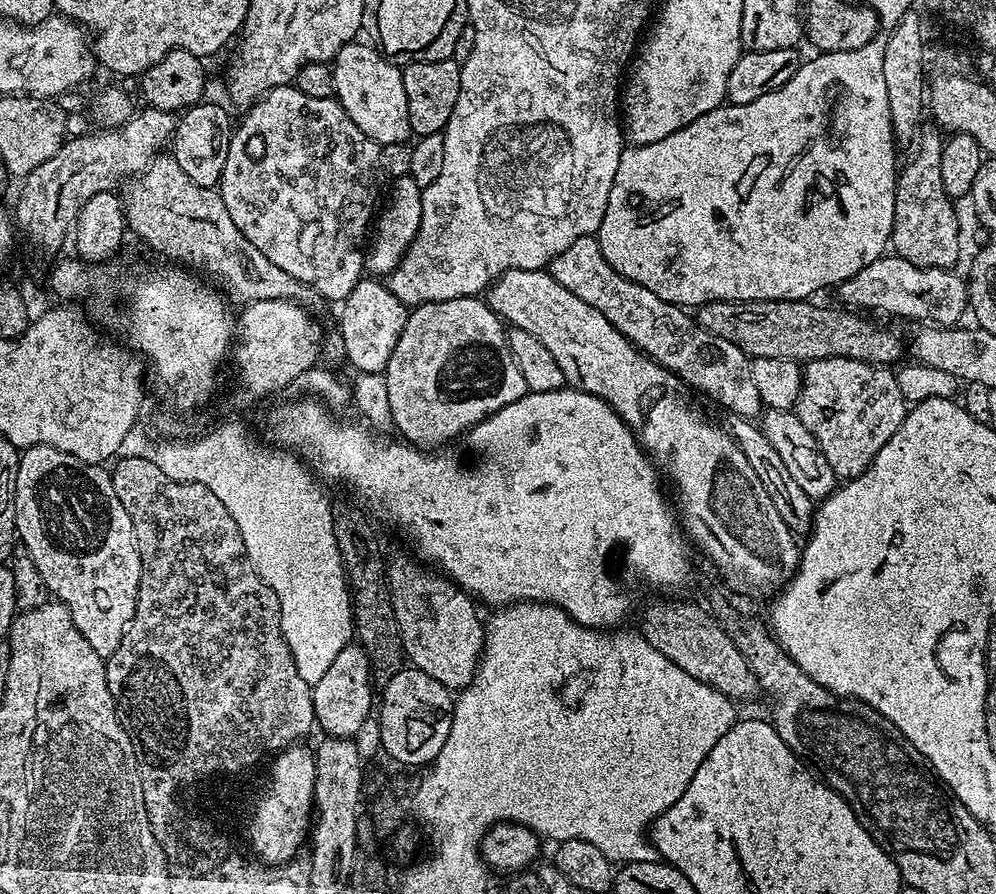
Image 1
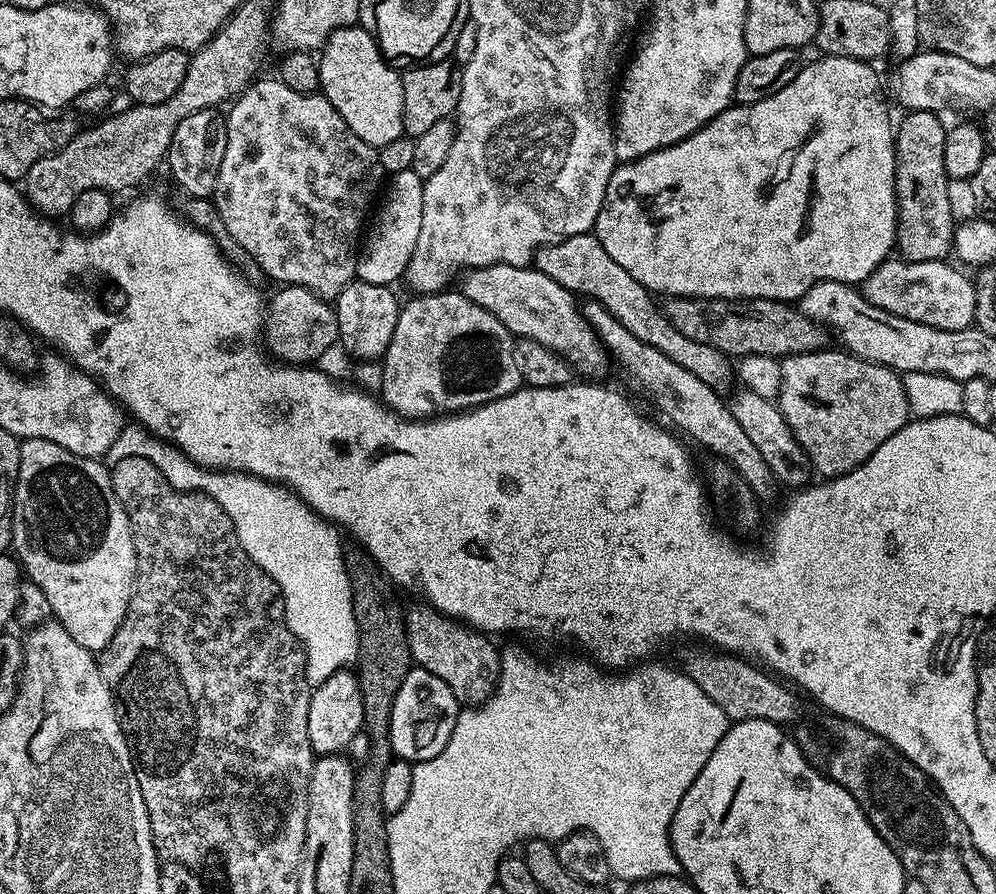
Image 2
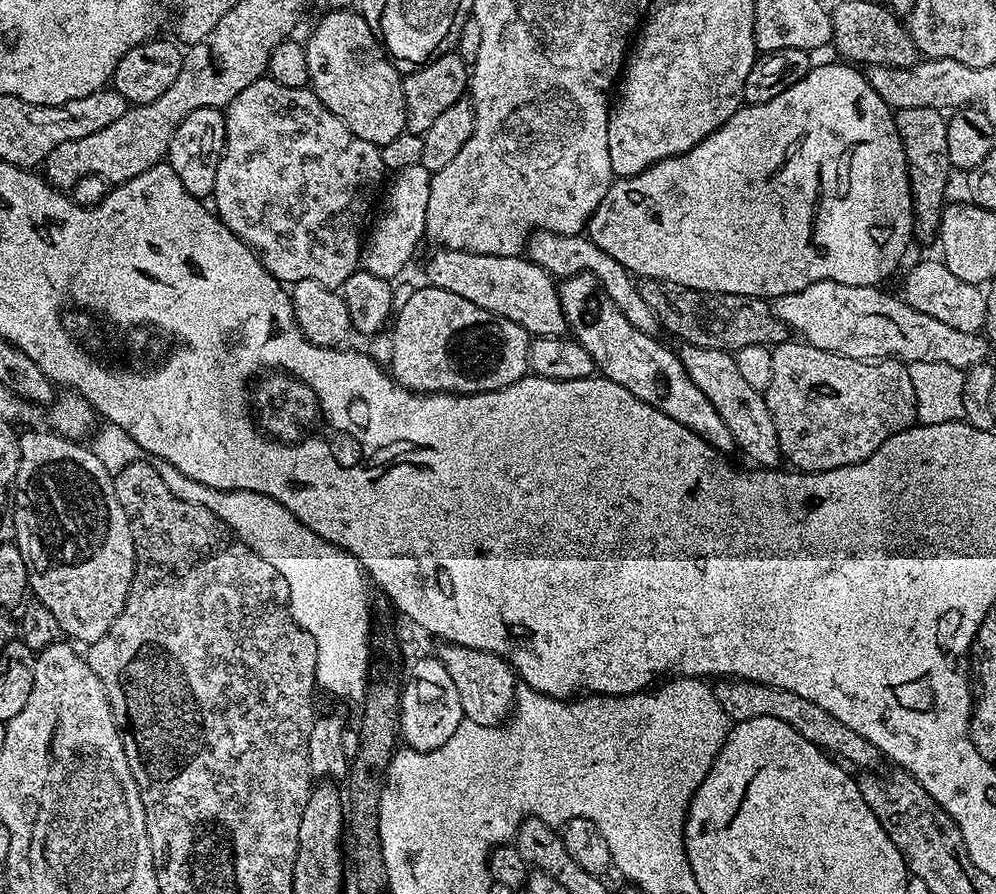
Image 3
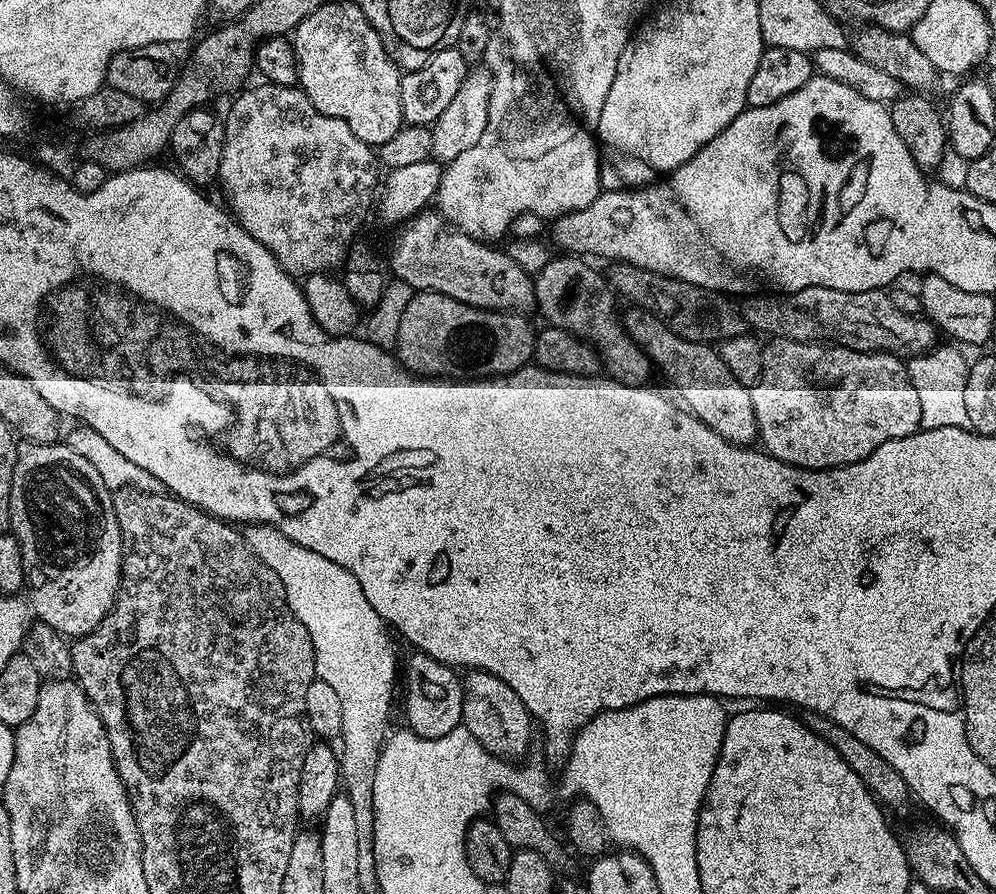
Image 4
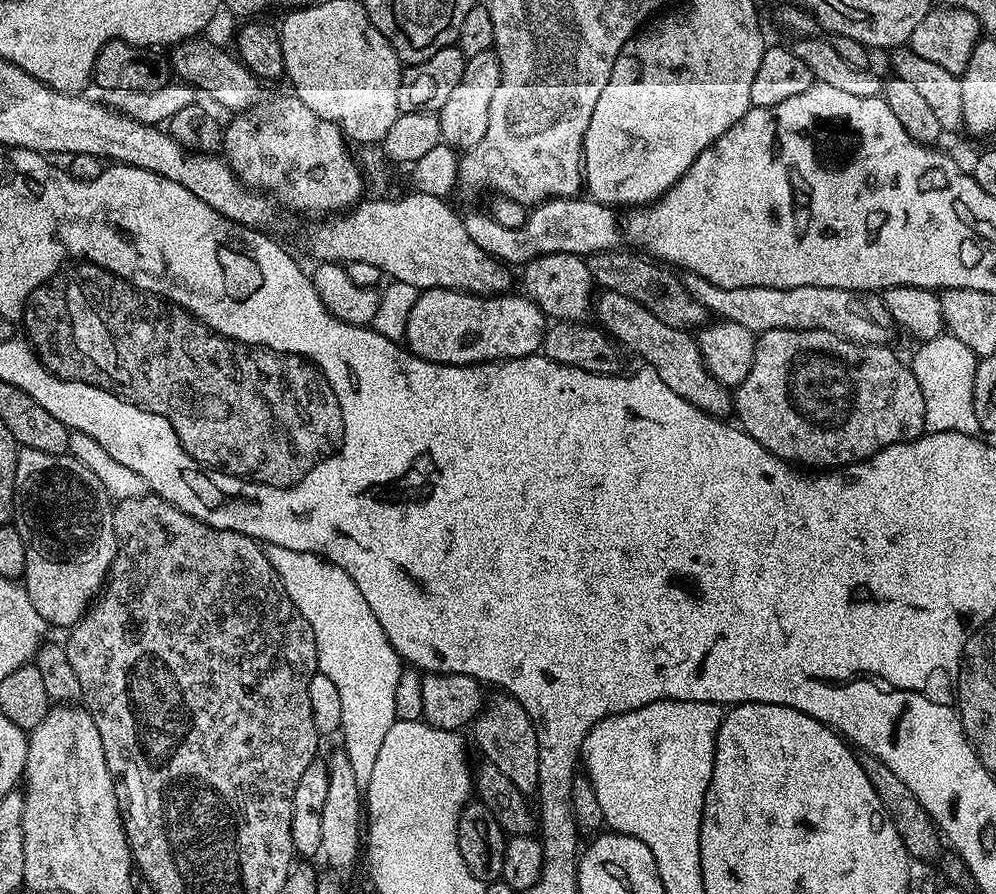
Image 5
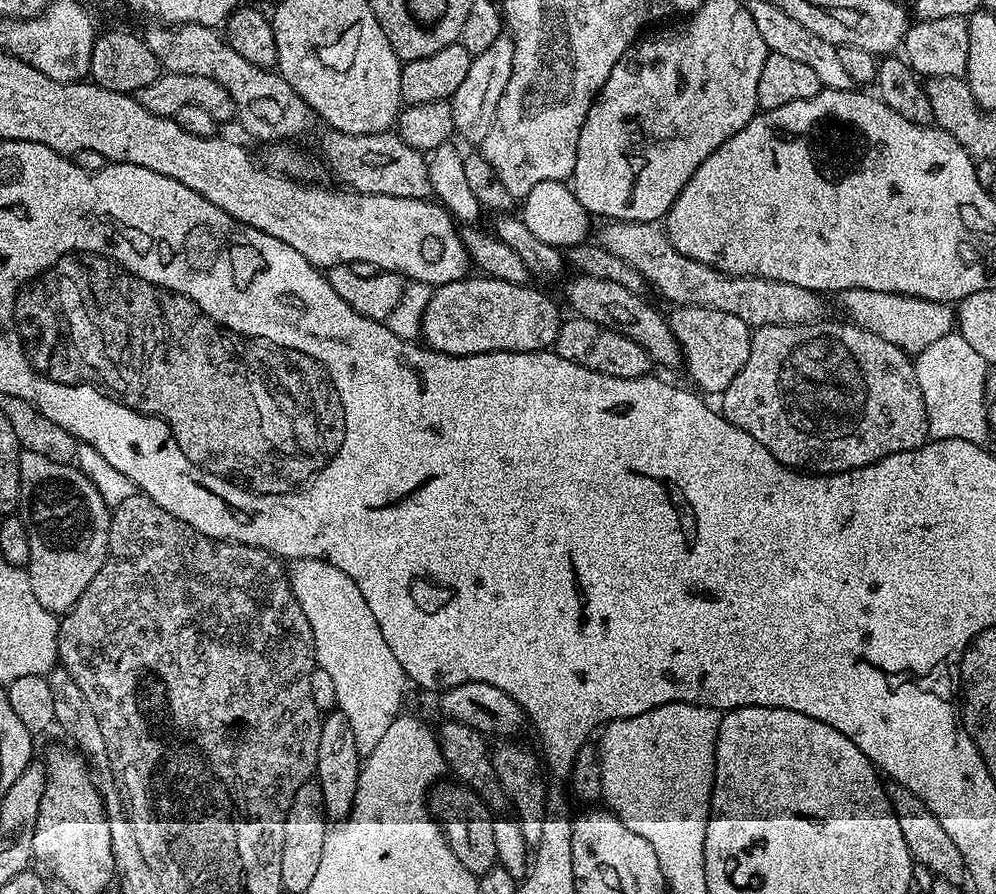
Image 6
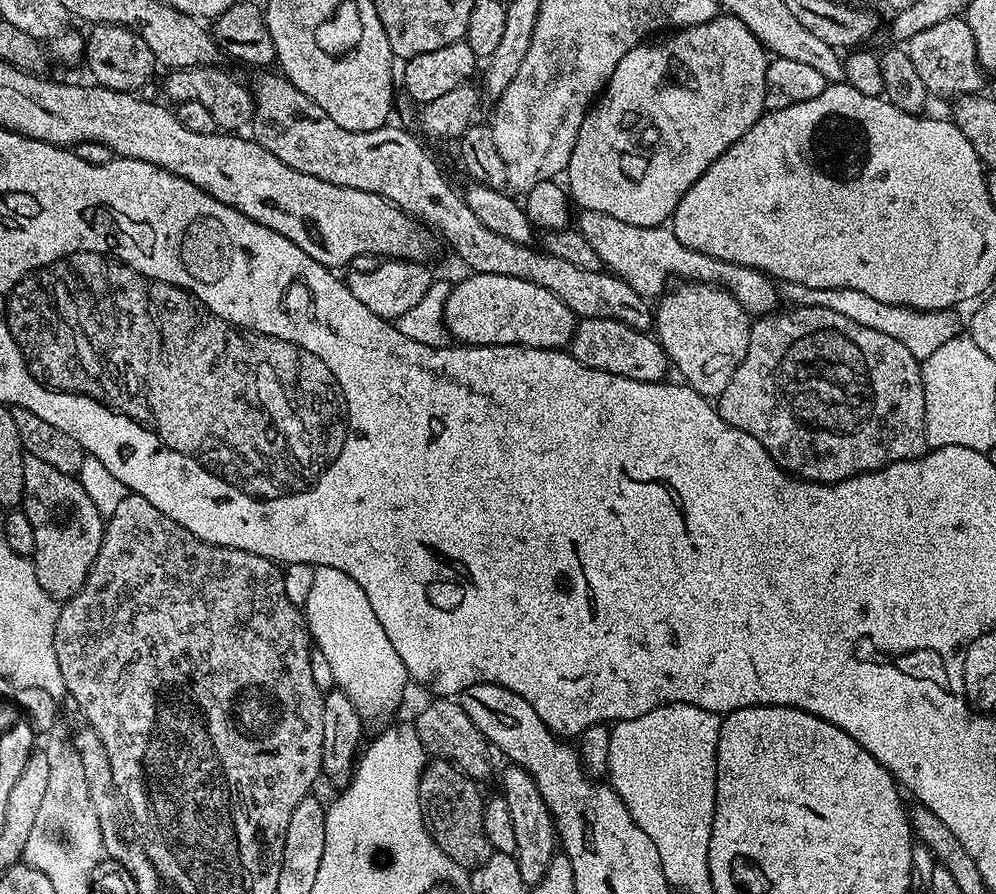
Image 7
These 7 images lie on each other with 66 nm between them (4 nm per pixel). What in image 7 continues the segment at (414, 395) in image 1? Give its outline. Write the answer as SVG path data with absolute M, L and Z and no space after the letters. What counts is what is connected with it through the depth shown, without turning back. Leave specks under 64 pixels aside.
M472 272L465 280L453 283L444 303L444 326L453 341L464 346L517 344L527 348L563 349L571 345L578 318L550 290L506 278L506 274Z

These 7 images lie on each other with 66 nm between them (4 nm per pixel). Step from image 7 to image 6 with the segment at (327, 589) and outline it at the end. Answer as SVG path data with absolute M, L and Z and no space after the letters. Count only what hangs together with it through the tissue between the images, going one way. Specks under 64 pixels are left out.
M293 560L286 575L296 601L302 606L302 614L306 614L306 622L310 622L312 646L316 654L319 671L328 675L332 683L332 692L336 695L335 707L350 722L350 730L354 732L354 742L361 757L366 758L378 746L379 740L386 734L390 722L401 715L400 703L404 700L404 684L406 677L402 666L398 666L398 658L386 646L386 638L382 638L382 630L378 622L374 622L374 614L370 614L370 606L366 606L366 598L362 598L362 590L338 566L330 566L325 560Z

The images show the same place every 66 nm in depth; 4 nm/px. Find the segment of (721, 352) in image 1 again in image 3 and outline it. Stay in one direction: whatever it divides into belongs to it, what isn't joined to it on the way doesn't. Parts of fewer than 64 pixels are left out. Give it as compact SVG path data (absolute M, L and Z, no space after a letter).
M534 231L528 236L526 256L553 278L588 272L600 283L600 289L610 298L610 302L614 302L614 306L618 306L618 310L626 314L626 322L630 322L630 326L638 326L638 330L649 334L657 331L656 315L650 310L650 306L646 306L646 302L642 302L639 287L634 283L633 277L587 235L559 236L553 232Z

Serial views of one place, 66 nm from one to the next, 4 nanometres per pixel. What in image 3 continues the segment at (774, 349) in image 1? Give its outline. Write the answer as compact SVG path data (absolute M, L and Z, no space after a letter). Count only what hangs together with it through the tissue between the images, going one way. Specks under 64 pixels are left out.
M641 279L642 302L656 315L657 325L684 344L735 354L742 346L775 346L789 339L790 329L773 314L769 301L755 296L703 292L665 280Z

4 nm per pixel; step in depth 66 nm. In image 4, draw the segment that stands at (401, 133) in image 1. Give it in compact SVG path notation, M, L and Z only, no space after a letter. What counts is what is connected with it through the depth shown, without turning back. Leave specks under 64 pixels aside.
M326 2L291 33L296 51L298 87L322 114L342 118L362 142L379 146L404 124L398 65L389 58L382 38L360 9L359 3Z

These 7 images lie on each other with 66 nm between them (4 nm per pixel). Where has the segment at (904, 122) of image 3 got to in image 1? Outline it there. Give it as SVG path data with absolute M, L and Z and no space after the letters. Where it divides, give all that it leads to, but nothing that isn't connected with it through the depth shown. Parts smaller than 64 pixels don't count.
M927 126L919 129L914 143L911 145L912 153L908 161L903 161L896 177L896 209L892 223L892 239L890 248L895 255L902 257L906 262L914 262L919 268L947 268L960 256L960 220L956 217L956 208L953 201L946 194L942 186L942 146L944 140L935 127Z

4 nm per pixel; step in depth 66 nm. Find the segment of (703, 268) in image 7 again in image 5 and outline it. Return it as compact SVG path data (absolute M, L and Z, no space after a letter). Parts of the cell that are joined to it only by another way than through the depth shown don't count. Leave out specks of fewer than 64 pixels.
M691 274L683 277L684 288L694 302L708 308L713 317L738 322L753 334L766 330L826 330L838 334L841 340L855 344L891 345L892 335L898 332L890 318L883 299L876 294L847 292L844 288L826 286L794 286L793 288L767 288L742 286L723 288L714 286L706 278Z

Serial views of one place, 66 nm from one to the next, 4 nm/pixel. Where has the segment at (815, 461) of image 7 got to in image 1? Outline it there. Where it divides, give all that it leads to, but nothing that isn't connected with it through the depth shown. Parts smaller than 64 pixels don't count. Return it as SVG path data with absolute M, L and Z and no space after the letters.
M822 358L810 360L803 365L800 378L800 393L794 405L796 417L814 434L816 447L826 454L826 462L834 474L844 482L862 474L872 465L878 450L894 438L898 426L902 426L906 411L906 402L902 390L898 390L896 372L891 367L879 364L867 364L854 358Z

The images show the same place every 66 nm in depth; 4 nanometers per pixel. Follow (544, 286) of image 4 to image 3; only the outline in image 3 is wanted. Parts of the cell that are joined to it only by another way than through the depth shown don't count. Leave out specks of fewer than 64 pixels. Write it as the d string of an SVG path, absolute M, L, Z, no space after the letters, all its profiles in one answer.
M588 272L563 277L558 284L558 295L571 339L590 354L599 375L610 382L618 382L618 386L622 386L622 390L630 390L636 400L662 410L662 414L674 418L674 422L682 422L682 426L701 436L719 452L728 454L736 448L730 430L726 430L726 422L722 422L718 410L710 406L710 398L694 386L679 355L659 344L655 335L638 330L638 326L630 326L630 322L626 322L626 314L610 302L594 277Z

